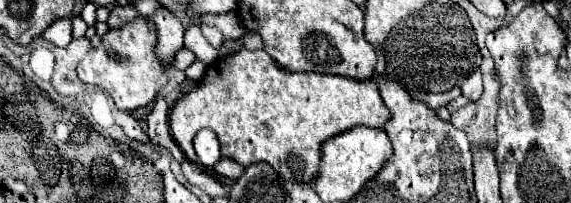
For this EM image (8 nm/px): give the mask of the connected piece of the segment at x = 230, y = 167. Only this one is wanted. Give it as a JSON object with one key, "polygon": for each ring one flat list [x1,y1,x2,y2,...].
{"polygon":[[223,157,217,165,215,165,215,173,219,173,219,175,223,175,223,177,229,177,229,179,239,179,241,175,243,175,243,165,239,165,237,161,233,161,233,159,227,159,227,157]]}

